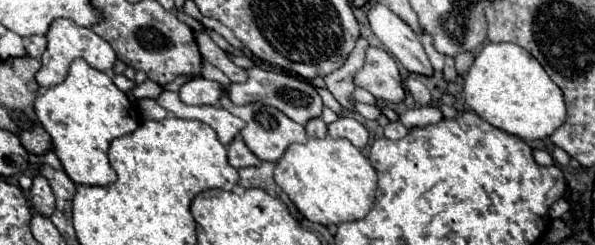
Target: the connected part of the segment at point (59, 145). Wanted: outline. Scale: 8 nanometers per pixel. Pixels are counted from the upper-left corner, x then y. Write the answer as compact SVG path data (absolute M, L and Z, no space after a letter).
M76 58L70 64L66 80L40 94L34 110L40 124L50 134L54 152L72 182L84 186L108 186L116 180L116 172L106 156L108 146L114 138L134 132L138 128L138 118L128 96L116 88L108 74L88 66L82 58Z

